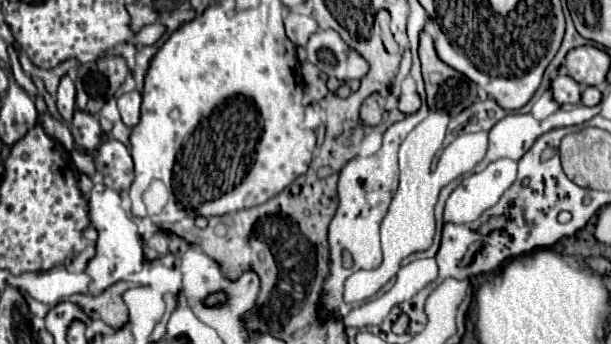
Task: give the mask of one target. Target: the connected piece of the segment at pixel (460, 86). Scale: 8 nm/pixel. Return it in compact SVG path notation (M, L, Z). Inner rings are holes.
M426 30L420 32L418 54L426 84L426 104L430 110L456 116L478 100L476 84L470 82L464 74L440 62L434 50L434 42Z

